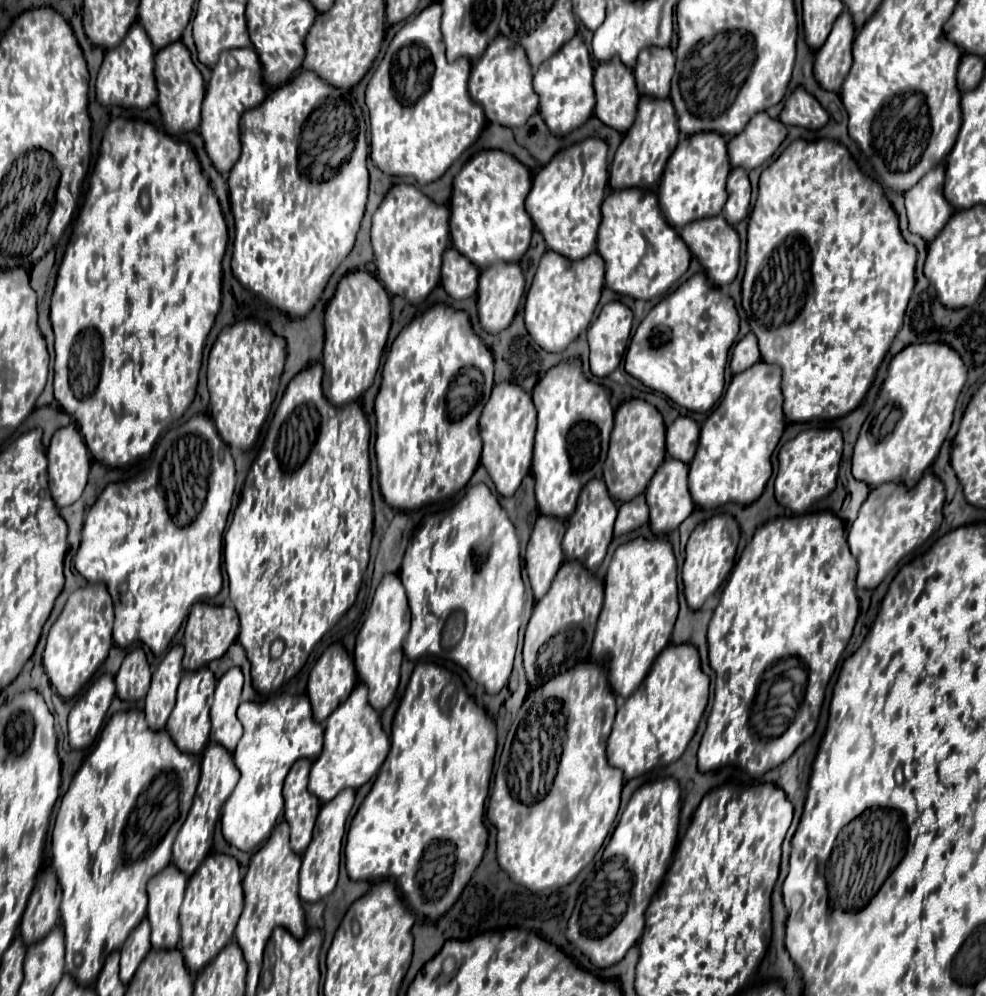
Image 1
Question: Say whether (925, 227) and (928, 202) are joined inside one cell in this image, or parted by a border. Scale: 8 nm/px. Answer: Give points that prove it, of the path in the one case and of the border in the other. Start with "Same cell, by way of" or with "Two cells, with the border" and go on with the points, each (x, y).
Same cell, by way of (928, 215)

